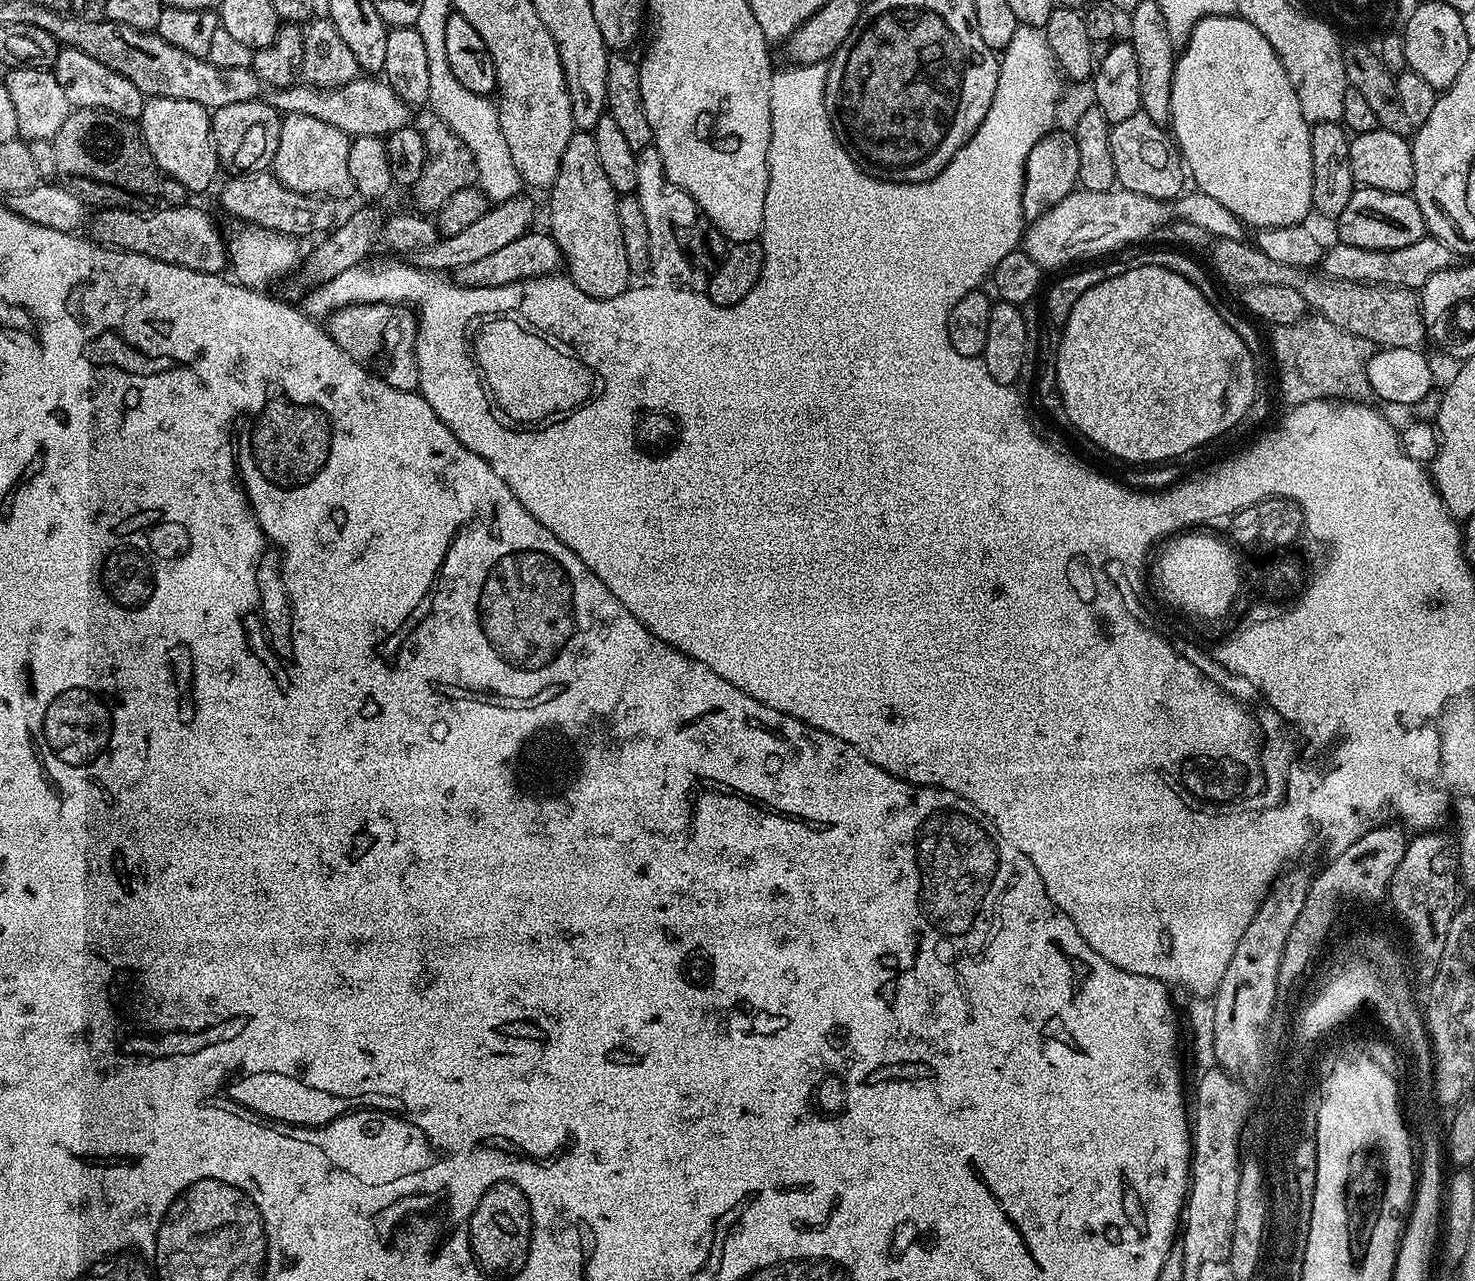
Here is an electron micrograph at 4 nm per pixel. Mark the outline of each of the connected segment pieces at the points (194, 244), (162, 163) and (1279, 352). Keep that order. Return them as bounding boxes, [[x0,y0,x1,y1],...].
[[86,206,230,274],[138,96,221,194],[1271,314,1374,406]]

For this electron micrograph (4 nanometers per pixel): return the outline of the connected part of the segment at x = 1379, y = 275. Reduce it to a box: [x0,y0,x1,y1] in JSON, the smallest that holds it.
[1322,234,1458,290]

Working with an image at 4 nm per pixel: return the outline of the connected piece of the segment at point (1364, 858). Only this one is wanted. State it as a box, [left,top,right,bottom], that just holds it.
[1280,822,1409,985]

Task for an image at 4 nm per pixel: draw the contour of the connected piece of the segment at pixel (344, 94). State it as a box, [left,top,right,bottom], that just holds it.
[270,78,413,138]

